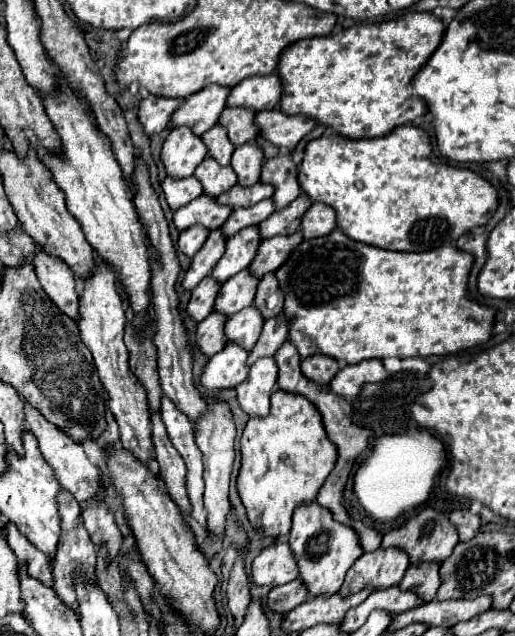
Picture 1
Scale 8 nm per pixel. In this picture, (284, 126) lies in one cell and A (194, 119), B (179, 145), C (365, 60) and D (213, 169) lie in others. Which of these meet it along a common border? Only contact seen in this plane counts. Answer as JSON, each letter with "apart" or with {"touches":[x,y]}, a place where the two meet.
{"A":"apart","B":"apart","C":{"touches":[298,114]},"D":"apart"}

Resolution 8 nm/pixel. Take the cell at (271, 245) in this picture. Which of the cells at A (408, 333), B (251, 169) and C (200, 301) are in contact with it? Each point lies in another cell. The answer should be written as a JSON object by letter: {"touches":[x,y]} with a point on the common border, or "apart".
{"A":{"touches":[289,256]},"B":"apart","C":"apart"}

